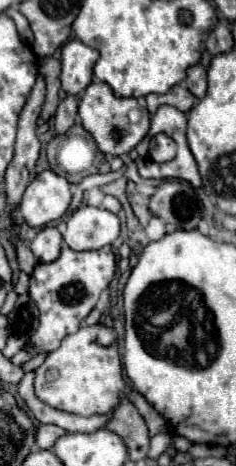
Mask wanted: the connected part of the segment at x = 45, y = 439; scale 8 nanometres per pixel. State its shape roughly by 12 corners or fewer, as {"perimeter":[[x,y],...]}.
{"perimeter":[[41,424],[35,434],[37,446],[51,450],[65,434],[59,426]]}

